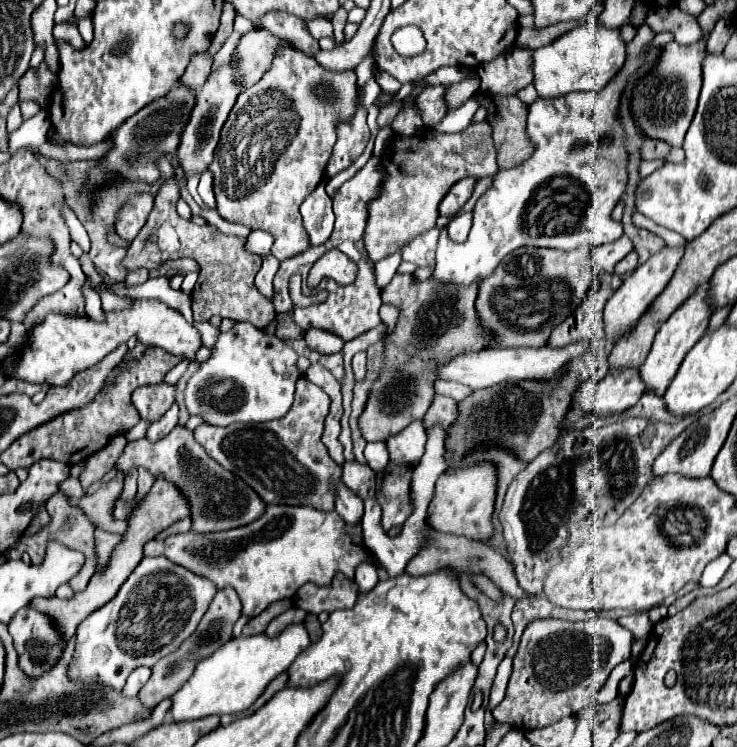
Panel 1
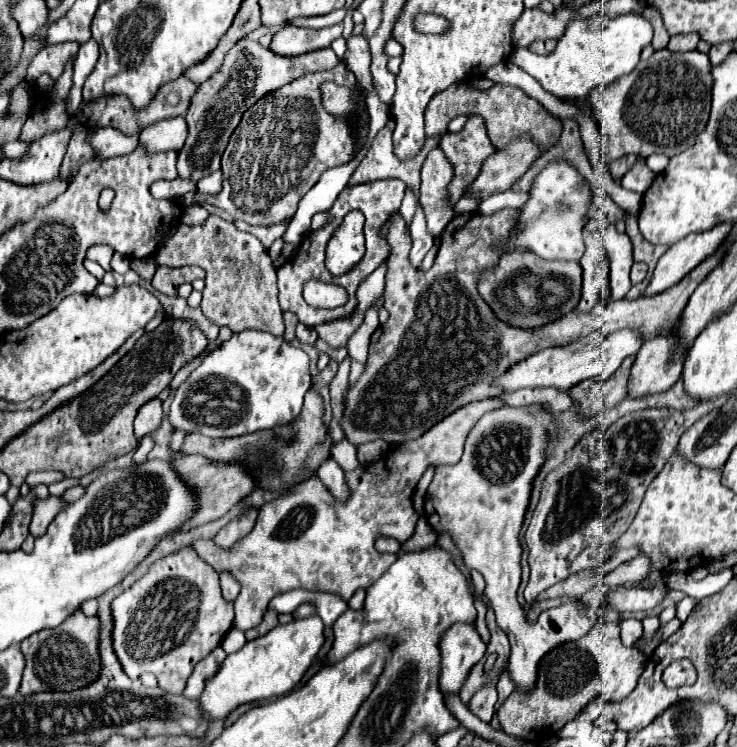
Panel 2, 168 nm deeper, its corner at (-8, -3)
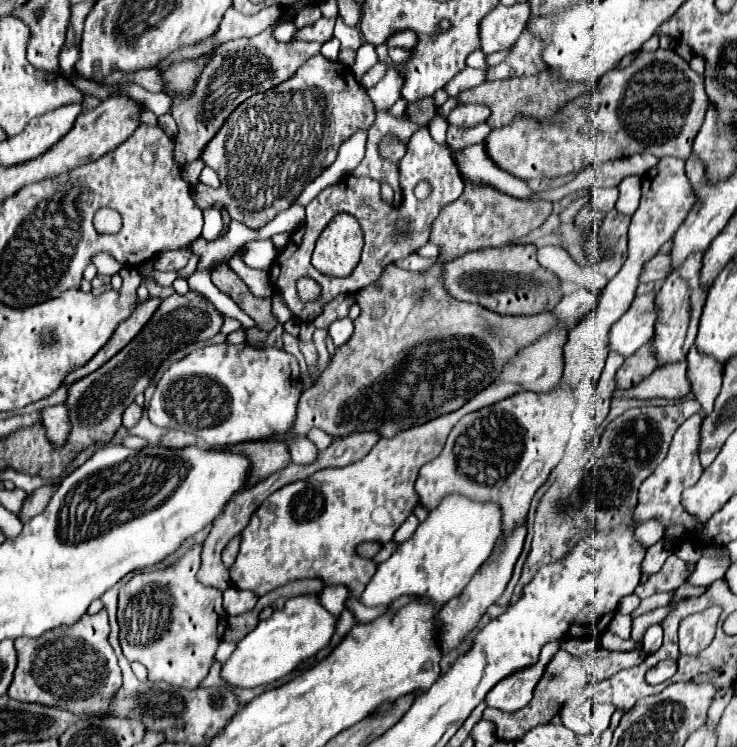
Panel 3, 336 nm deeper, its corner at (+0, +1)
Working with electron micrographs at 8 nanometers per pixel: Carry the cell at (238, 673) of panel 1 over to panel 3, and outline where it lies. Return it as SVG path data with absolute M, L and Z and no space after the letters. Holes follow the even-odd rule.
M318 594L288 598L282 610L274 610L268 620L262 620L248 636L238 642L238 648L230 660L224 662L222 678L234 688L254 688L284 678L300 662L328 646L332 634L336 632L336 622L338 616L320 604Z

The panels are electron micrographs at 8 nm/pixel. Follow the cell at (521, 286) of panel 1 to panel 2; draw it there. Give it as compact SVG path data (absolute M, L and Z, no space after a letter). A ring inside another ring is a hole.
M532 252L504 254L498 266L480 276L478 292L494 314L516 328L540 328L570 314L582 296L582 268L574 260L544 260Z

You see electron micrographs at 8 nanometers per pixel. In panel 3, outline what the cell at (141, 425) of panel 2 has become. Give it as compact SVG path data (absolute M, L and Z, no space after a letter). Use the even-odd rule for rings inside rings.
M136 404L128 406L128 408L126 408L126 412L122 414L124 426L126 426L126 428L132 428L132 426L140 420L140 416L142 416L142 408L140 408L140 406L136 406Z

